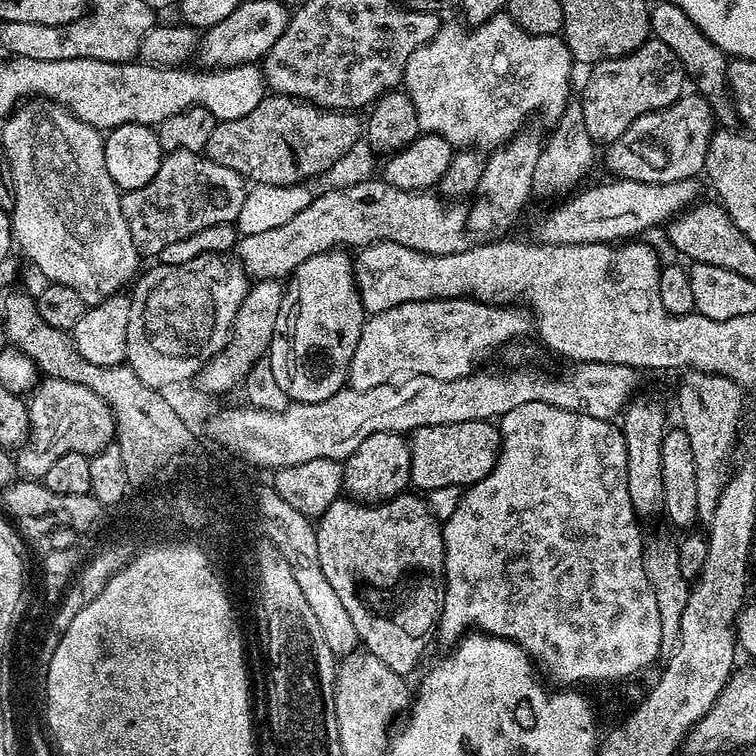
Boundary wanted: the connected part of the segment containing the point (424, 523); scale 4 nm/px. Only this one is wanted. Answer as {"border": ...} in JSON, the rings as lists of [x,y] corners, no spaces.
{"border":[[[401,494],[380,504],[357,503],[351,498],[339,498],[315,521],[318,558],[322,570],[330,581],[330,586],[334,586],[334,590],[338,590],[338,598],[342,598],[342,606],[346,606],[346,610],[350,614],[350,622],[354,622],[354,630],[360,636],[360,644],[382,662],[386,662],[386,666],[390,666],[390,670],[394,670],[403,677],[407,677],[408,672],[414,671],[419,666],[420,659],[423,658],[432,636],[434,640],[437,635],[440,612],[444,608],[444,530],[441,521],[437,520],[436,515],[428,509],[427,499],[421,498],[419,495],[416,495],[417,497],[408,495]]]}

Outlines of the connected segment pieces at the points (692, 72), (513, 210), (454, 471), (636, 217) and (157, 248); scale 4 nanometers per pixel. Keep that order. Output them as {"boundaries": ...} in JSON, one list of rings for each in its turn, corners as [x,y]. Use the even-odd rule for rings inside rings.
{"boundaries":[[[[671,2],[656,5],[653,3],[650,17],[652,36],[666,42],[666,46],[670,46],[674,54],[678,54],[678,62],[682,62],[685,77],[690,81],[691,87],[693,84],[696,87],[693,89],[712,105],[712,115],[718,121],[719,127],[729,128],[732,125],[732,111],[736,109],[736,104],[728,89],[728,53],[723,52],[714,42],[710,42],[710,38],[706,38],[706,34],[702,34],[702,30],[698,30],[698,26],[690,22],[686,10],[678,10],[678,6]]],[[[525,126],[511,140],[506,141],[503,147],[495,149],[487,157],[482,182],[478,182],[476,187],[476,192],[479,193],[475,197],[476,205],[468,208],[468,227],[473,233],[493,232],[491,235],[496,238],[511,233],[508,231],[519,222],[528,199],[533,199],[534,170],[538,166],[544,141],[545,137],[539,136],[532,126]]],[[[475,420],[474,422],[450,422],[442,426],[422,426],[411,433],[410,445],[412,451],[411,487],[427,494],[442,486],[454,486],[465,489],[469,484],[477,484],[496,469],[500,457],[500,429],[493,421]]],[[[619,178],[611,181],[613,184],[596,184],[593,188],[579,191],[573,195],[561,208],[550,213],[544,221],[536,228],[534,236],[537,244],[612,244],[613,242],[624,242],[629,238],[639,237],[649,228],[656,225],[667,225],[673,216],[679,216],[685,208],[691,208],[693,204],[701,199],[700,180],[678,180],[666,182],[665,184],[647,184],[646,182],[634,182],[633,180],[622,180]]],[[[169,152],[160,163],[158,174],[154,174],[154,178],[150,178],[146,186],[124,192],[120,201],[122,214],[126,218],[126,226],[130,226],[130,238],[134,238],[137,252],[144,258],[156,258],[162,250],[166,250],[166,246],[170,246],[170,242],[190,238],[190,234],[198,234],[206,230],[206,226],[235,225],[242,210],[242,202],[247,196],[245,178],[230,166],[222,166],[199,152]]]]}

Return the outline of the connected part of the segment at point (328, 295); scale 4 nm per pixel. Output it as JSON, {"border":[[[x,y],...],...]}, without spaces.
{"border":[[[344,250],[314,254],[294,273],[296,321],[292,324],[292,381],[287,381],[286,391],[297,404],[322,402],[347,385],[348,367],[366,319],[356,289],[354,260],[347,254]]]}

